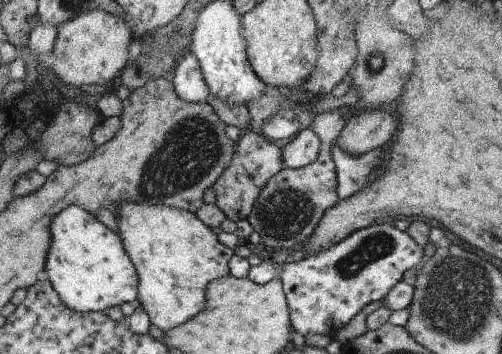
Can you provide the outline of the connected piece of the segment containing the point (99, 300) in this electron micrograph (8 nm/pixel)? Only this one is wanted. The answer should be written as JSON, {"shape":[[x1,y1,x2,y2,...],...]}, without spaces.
{"shape":[[72,204,52,218,49,229,51,246,44,276,51,279,59,296,68,307,90,315,92,312,104,312,104,309,112,305,120,306,138,301,140,281,135,263,128,255,121,237,108,225,104,225,96,215,89,212,87,208]]}

